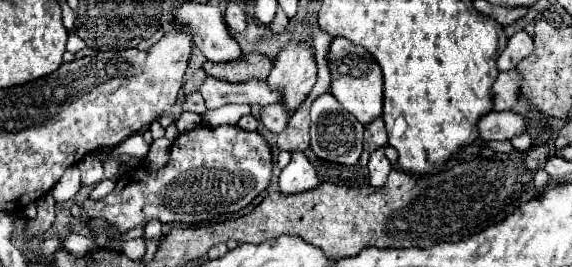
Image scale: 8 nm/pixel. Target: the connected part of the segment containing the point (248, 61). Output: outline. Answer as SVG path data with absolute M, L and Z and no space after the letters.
M249 53L249 55L243 55L241 59L227 61L227 63L205 61L203 69L207 75L215 75L217 79L239 83L239 81L247 81L253 77L267 77L269 71L273 69L273 59L261 53Z

